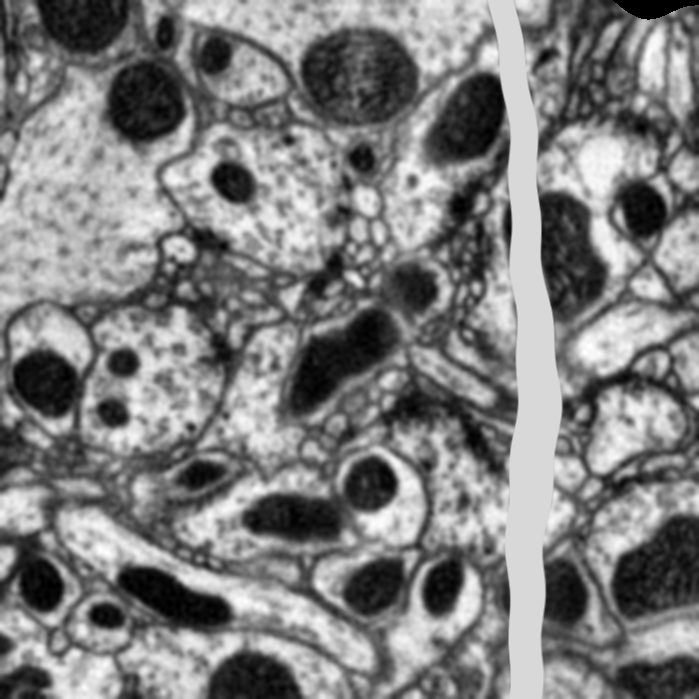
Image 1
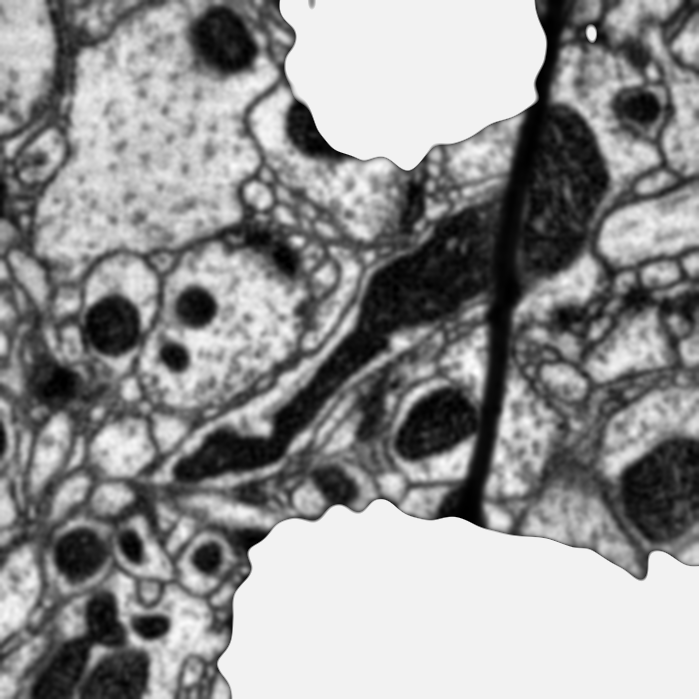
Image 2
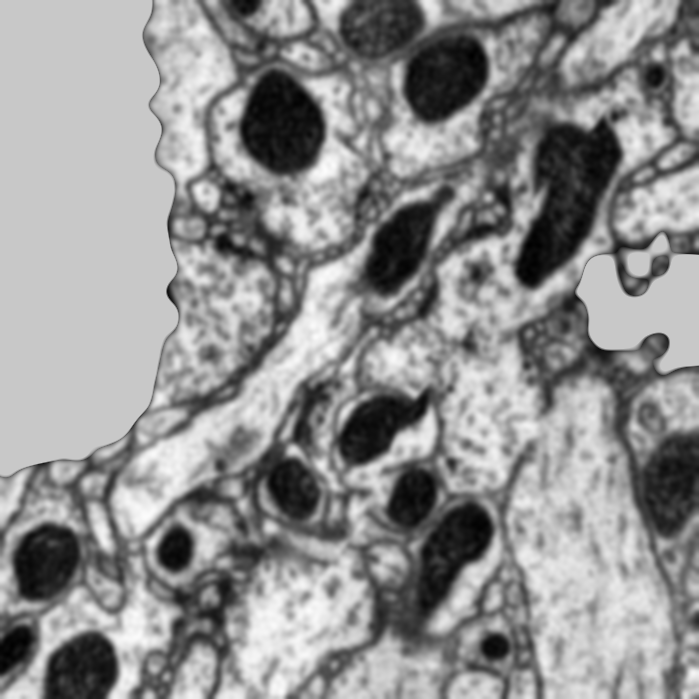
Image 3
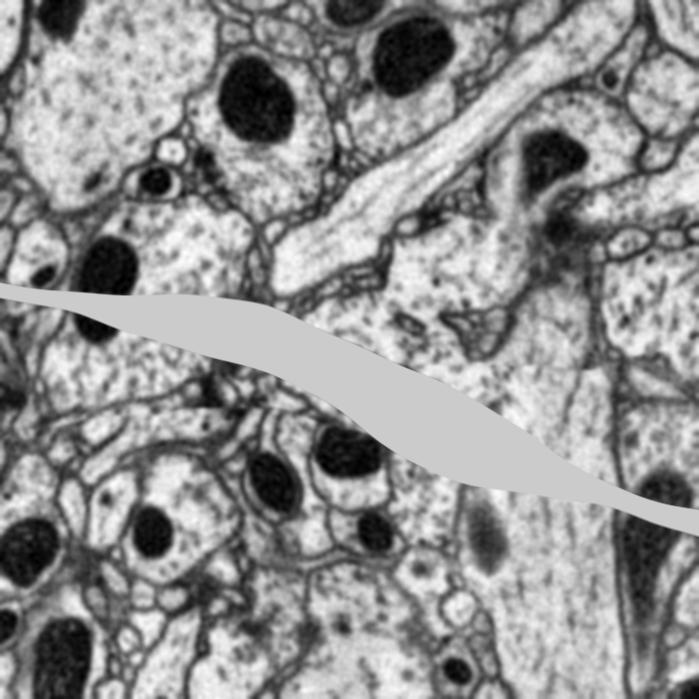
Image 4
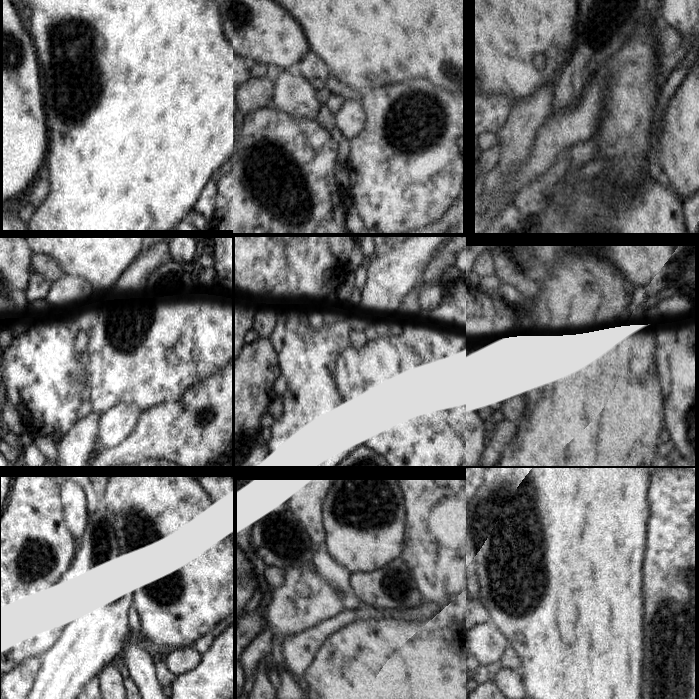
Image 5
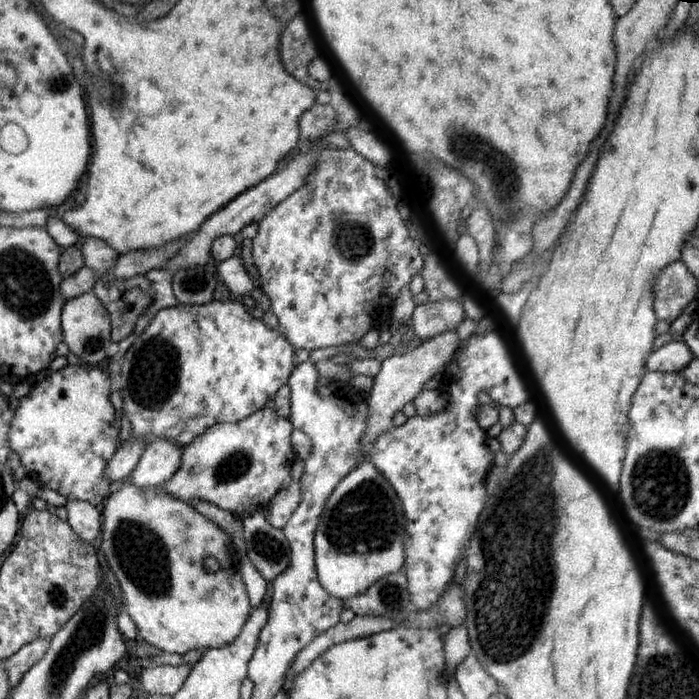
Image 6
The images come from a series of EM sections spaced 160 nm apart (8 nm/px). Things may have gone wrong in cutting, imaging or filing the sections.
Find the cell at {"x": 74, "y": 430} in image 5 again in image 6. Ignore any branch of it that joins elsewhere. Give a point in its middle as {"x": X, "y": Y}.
{"x": 121, "y": 466}

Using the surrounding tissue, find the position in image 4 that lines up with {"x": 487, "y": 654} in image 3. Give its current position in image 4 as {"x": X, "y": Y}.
{"x": 452, "y": 675}

